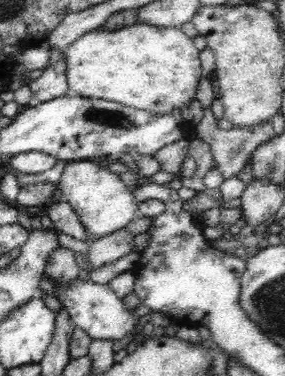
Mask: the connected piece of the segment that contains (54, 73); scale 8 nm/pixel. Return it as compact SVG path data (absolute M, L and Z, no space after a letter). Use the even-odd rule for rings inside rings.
M65 52L61 53L58 62L52 62L39 76L28 85L31 90L31 104L48 102L53 98L60 98L69 92L69 82L65 65Z

